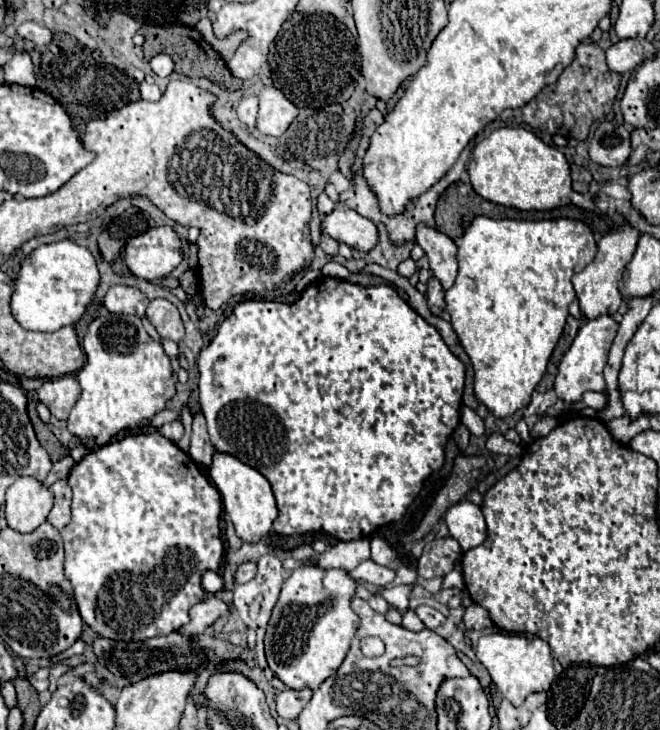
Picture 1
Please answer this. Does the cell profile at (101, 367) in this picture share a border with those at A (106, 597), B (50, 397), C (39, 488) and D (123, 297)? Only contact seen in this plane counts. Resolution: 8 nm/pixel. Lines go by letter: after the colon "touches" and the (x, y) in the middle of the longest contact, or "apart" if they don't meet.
A: touches (108, 442)
B: touches (77, 399)
C: apart
D: touches (123, 314)

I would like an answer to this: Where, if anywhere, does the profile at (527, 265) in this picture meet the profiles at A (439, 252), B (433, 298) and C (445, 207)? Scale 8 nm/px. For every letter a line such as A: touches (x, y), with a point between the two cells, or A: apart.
A: touches (457, 264)
B: touches (444, 301)
C: touches (471, 223)

